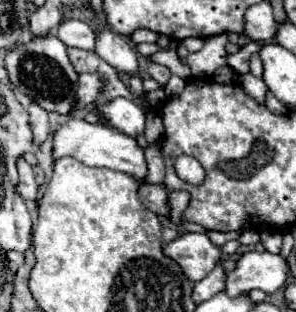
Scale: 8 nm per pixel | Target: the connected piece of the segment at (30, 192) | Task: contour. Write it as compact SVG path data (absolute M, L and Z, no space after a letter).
M19 158L17 160L17 168L19 168L19 184L17 184L17 192L21 194L23 200L37 200L37 192L39 192L39 184L35 182L33 176L33 168L27 160Z

